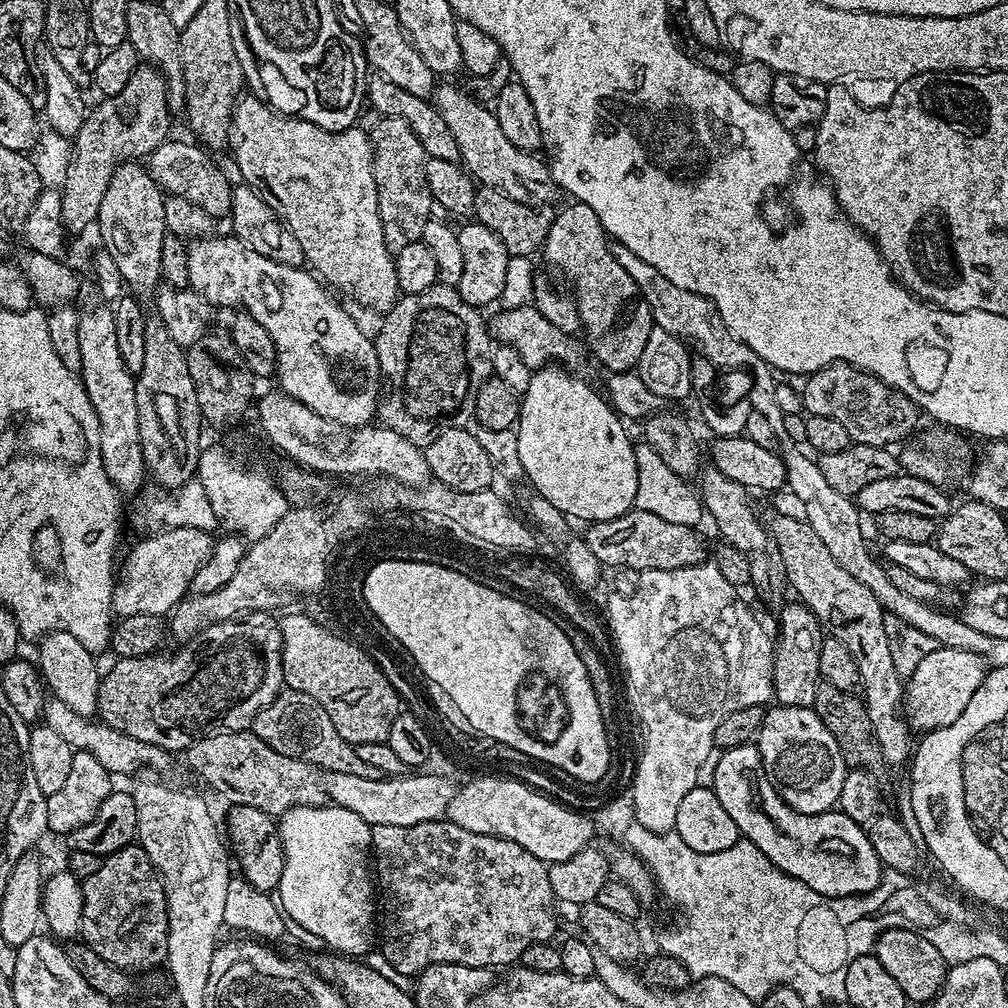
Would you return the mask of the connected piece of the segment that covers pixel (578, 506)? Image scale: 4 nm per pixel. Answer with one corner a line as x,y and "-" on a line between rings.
545,366
537,368
530,378
530,386
526,386
526,390
522,393
520,401
520,419
516,422
516,437
518,438
518,455
522,458
522,470
526,480
529,480
531,487
542,498
546,498
546,502
550,502
554,506
558,506
558,510
562,510
564,515
573,521
586,520
585,522
593,522
597,520
616,519
620,515
624,515
634,508
636,503
636,495
638,494
638,466
634,458
634,440
628,437
625,421
616,415
611,404
603,395
600,396
587,384
584,380
579,380
576,376
571,376
564,366

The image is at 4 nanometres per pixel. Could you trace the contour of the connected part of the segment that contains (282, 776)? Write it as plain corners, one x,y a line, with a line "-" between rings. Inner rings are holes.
225,730
203,736
186,749
187,756
189,766
228,802
254,806
273,818
283,816
291,808
324,804
326,800
322,776
317,769
301,760
286,758
286,754
278,754
278,750
270,750
251,730

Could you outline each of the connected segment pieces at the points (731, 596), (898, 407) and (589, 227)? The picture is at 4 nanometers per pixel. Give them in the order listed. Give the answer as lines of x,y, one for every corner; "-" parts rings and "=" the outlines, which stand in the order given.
701,562
696,565
688,565
685,568
674,570
646,570
639,573
638,579
640,581
636,584
636,589
633,590
629,596
612,596
608,600
608,628
612,631
612,640
616,643
616,652
620,655
620,664
624,667
624,673
622,673
622,679
629,686
633,687
633,705
635,705
635,711
641,718
641,734
643,736
642,743
638,748
638,759
634,765
634,775
631,777
630,793
632,792
632,812
634,815
635,823
646,826
646,830
651,832
671,832
676,827
676,819
678,818
678,806
682,802
682,798
686,798
686,794
690,794
690,790
694,790
698,786
698,770
702,766
707,756
714,749
712,742
712,735
714,734
714,726
718,726
718,722
722,722
722,718
726,718
726,714
734,714
734,710
742,710
746,706
754,706
759,704
761,706
767,705
769,701
773,699
772,694
772,654
774,651
773,637
768,637
768,632
762,625
756,621
756,616
747,608
744,604
736,604
736,592
738,592
737,585
726,582
726,578
722,578
722,573
718,571
718,566
714,562
=
839,362
822,366
817,372
809,375
806,388
804,392
800,393
800,402
807,415
836,419
846,429
846,434
850,434
852,443
878,446
879,448
896,446
899,440
907,441
909,439
907,436
915,430
916,423
922,420
920,409
913,400
906,398
906,394
895,392
886,382
882,382
869,372
863,372
861,368
=
579,202
569,205
553,215
542,256
572,283
570,292
580,315
582,336
588,339
593,358
609,373
627,372
635,369
646,338
650,338
654,326
650,306
646,306
634,278
622,270
618,258
611,253
610,237
598,222
598,214

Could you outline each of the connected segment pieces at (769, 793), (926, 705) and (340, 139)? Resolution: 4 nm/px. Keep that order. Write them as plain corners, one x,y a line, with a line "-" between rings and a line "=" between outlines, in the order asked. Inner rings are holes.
749,742
721,751
711,789
718,802
722,802
726,814
734,818
741,837
754,842
754,846
758,846
758,850
771,864
778,866
778,870
782,870
790,878
798,878
798,882
810,886
810,890
830,897
861,896
880,884
882,865
862,825
839,810
821,812
818,816
807,816
794,810
781,798
772,780
764,773
760,749
755,743
=
937,646
906,677
902,711
913,733
933,732
935,728
950,726
966,710
966,702
974,698
974,690
982,684
986,675
984,657
970,650
954,650
=
256,94
241,95
232,110
230,149
232,148
232,156
236,159
234,167
239,172
239,179
248,184
277,212
280,219
284,221
284,225
294,234
294,238
298,238
298,243
302,245
302,254
305,261
309,265
312,263
310,265
311,271
325,285
331,286
337,293
345,292
346,295
353,296
362,307
377,308
377,313
383,314
396,303
400,287
398,286
398,274
396,273
394,256
387,249
386,238
383,237
382,218
379,217
378,208
378,190
375,189
374,170
372,169
372,147
369,133
367,131
363,132
360,126
343,128
340,132
322,130
322,126
314,126
314,122
306,122
298,119
297,116
284,116
280,112
275,112

